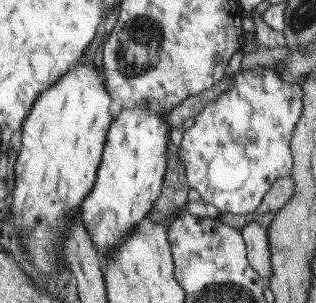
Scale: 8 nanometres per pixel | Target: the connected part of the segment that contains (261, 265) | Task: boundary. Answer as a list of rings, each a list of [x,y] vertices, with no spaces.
[[[256,220],[246,224],[242,230],[248,244],[248,257],[252,267],[260,273],[261,278],[269,285],[269,278],[273,276],[271,269],[271,251],[267,229]]]

